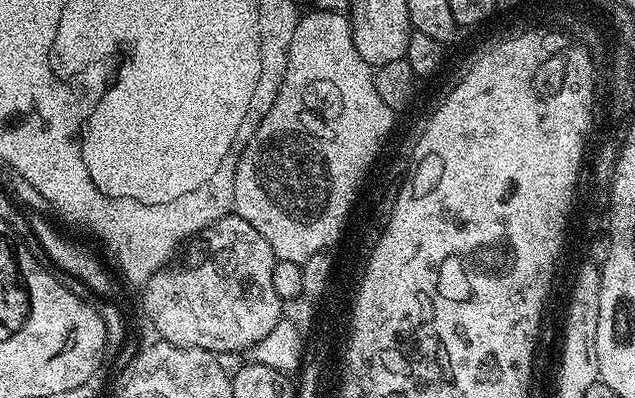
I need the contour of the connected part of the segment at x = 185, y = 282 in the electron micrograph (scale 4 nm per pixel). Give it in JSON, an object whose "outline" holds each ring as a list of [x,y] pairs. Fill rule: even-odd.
{"outline":[[[229,213],[225,217],[221,217],[217,220],[213,225],[209,225],[182,248],[178,259],[164,267],[163,270],[158,271],[152,279],[148,279],[142,288],[142,291],[144,290],[143,307],[147,310],[147,315],[151,318],[151,323],[155,326],[156,333],[159,334],[156,336],[158,336],[162,342],[172,343],[178,347],[200,347],[206,351],[216,353],[224,353],[223,351],[243,351],[246,347],[247,350],[254,348],[255,344],[260,343],[284,318],[284,300],[279,299],[277,297],[277,289],[273,289],[273,269],[277,262],[273,249],[269,245],[269,241],[265,241],[265,237],[261,233],[257,233],[257,229],[253,229],[253,225],[249,225],[249,221],[245,221],[241,216]]]}

